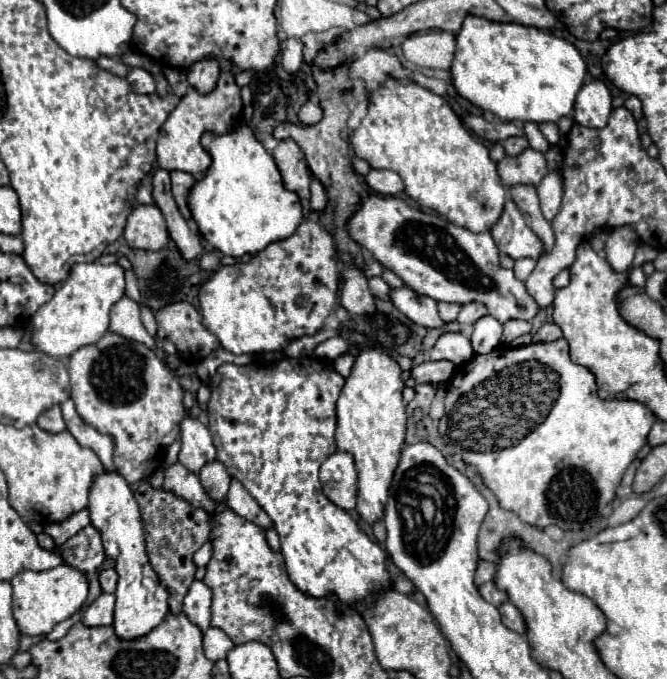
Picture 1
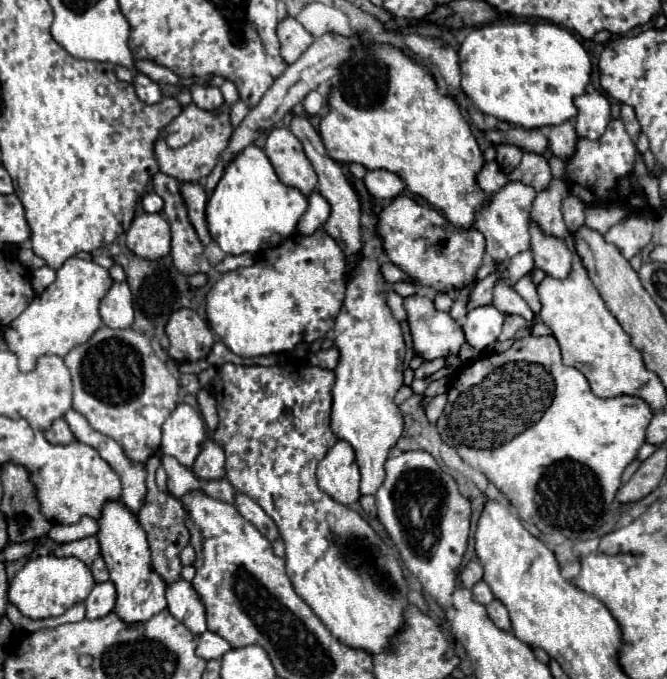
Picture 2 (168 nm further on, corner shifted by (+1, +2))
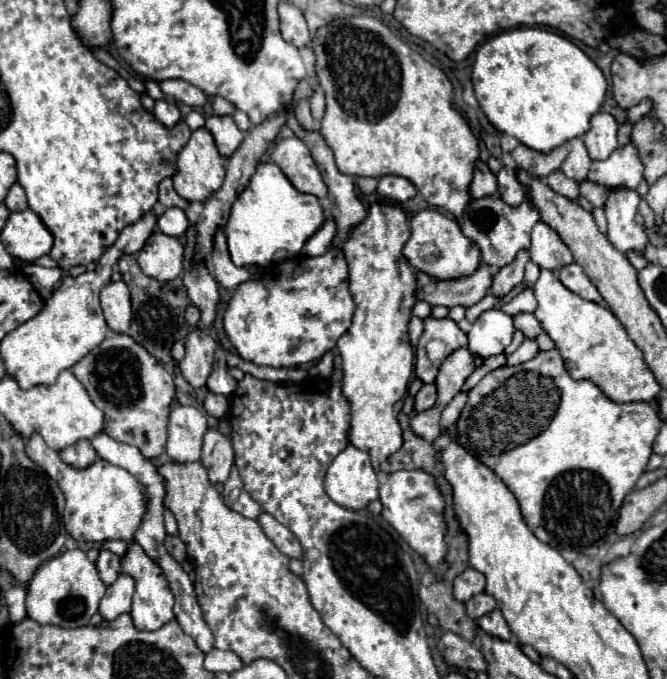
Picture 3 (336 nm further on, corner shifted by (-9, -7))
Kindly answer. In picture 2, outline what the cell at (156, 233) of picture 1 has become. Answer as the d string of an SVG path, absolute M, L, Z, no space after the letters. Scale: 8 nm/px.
M140 214L126 232L126 246L140 258L158 260L170 252L170 224L160 214Z

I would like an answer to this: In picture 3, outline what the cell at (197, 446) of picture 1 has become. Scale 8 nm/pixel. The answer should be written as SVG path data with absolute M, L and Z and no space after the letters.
M176 405L170 411L166 453L174 463L200 461L204 435L208 431L206 415L196 407Z

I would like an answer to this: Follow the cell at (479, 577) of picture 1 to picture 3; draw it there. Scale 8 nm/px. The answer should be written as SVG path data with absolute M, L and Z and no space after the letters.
M466 569L454 579L454 597L458 601L468 601L472 595L482 593L486 587L486 577L476 569Z

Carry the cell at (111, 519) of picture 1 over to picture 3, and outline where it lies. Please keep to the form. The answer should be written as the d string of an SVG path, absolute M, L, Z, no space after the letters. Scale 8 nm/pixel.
M136 541L128 543L126 555L120 559L120 573L130 575L136 581L136 593L134 593L132 611L130 611L136 629L140 629L140 631L156 631L156 629L160 629L162 625L166 625L168 621L174 619L174 613L172 613L174 595L172 595L172 591L168 587L168 581L166 581L162 569L146 555L146 551Z

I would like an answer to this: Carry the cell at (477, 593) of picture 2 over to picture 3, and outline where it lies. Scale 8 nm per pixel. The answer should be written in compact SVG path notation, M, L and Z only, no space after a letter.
M480 593L480 595L474 595L470 601L466 601L466 609L472 619L480 619L482 615L496 609L496 599L488 593Z

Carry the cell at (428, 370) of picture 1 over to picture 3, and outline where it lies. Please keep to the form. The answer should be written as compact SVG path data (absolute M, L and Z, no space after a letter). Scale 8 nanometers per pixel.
M426 383L426 385L416 393L416 403L414 403L414 407L416 407L418 413L420 413L420 411L426 411L426 409L434 407L436 399L438 399L436 383Z

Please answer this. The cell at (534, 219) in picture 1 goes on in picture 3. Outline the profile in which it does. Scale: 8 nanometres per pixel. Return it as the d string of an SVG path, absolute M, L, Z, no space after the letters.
M578 263L564 265L562 269L556 271L556 275L558 275L558 279L562 281L564 287L568 287L570 291L574 291L574 293L580 295L582 299L596 301L596 303L604 303L604 301L602 301L602 295L600 295L598 289L590 283L590 279L586 277L584 269L582 269Z

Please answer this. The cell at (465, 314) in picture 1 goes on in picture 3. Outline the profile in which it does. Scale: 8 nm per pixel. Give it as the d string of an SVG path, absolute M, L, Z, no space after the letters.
M522 251L522 253L518 253L518 257L510 263L510 265L506 265L506 267L502 267L500 271L498 271L498 275L494 277L494 281L492 281L492 287L490 287L490 293L494 295L494 297L504 297L504 295L508 295L516 285L520 285L522 283L522 279L524 279L524 265L528 263L528 251Z

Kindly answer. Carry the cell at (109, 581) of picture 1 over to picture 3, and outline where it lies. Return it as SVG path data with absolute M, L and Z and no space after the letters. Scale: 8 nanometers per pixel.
M100 551L98 559L96 559L96 567L98 567L98 573L100 573L100 579L106 583L106 585L112 585L118 575L120 575L120 557L112 551Z

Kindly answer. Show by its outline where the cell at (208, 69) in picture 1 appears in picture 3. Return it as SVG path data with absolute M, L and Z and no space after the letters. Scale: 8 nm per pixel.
M210 115L206 117L206 129L214 135L216 145L224 157L230 157L234 149L242 143L244 133L236 127L230 115Z

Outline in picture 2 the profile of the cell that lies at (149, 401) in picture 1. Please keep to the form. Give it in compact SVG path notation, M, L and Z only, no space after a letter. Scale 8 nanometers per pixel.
M98 328L86 344L76 346L64 358L74 384L72 408L80 412L94 430L114 438L134 462L146 462L158 452L162 424L178 404L178 382L166 364L154 354L150 340L132 330Z

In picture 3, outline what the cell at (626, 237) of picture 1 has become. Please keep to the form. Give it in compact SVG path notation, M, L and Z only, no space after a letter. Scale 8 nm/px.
M612 189L604 211L606 211L606 219L608 219L608 239L610 243L622 251L634 251L634 253L644 253L650 237L646 235L646 229L642 225L634 223L634 215L638 211L638 203L640 203L640 195L634 189Z

